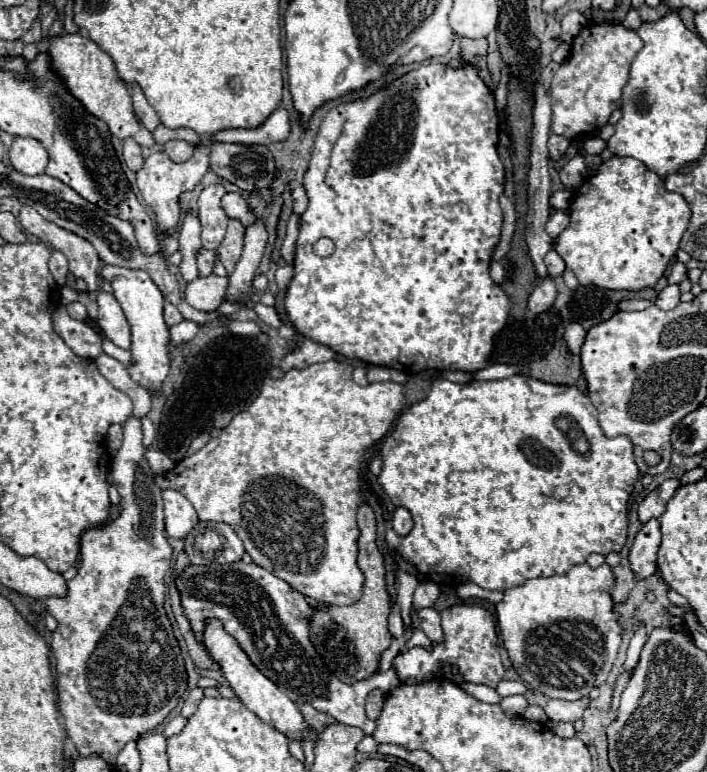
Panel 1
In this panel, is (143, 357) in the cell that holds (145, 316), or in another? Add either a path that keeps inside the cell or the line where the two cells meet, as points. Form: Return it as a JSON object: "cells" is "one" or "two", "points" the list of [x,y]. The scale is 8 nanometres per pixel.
{"cells":"one","points":[[148,337]]}

